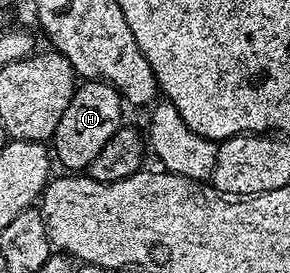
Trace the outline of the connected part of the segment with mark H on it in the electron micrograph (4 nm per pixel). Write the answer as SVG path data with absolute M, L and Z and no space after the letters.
M81 82L72 94L70 105L66 105L66 113L62 113L62 121L58 121L58 129L50 140L55 162L57 159L68 173L80 173L88 168L90 161L94 161L94 157L106 149L106 141L110 141L110 137L114 137L114 133L120 130L120 107L122 108L120 94L108 83Z

